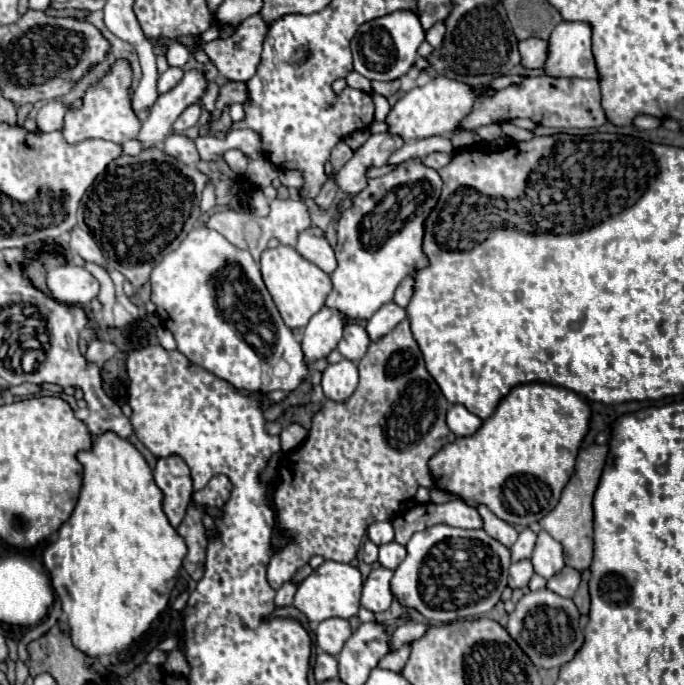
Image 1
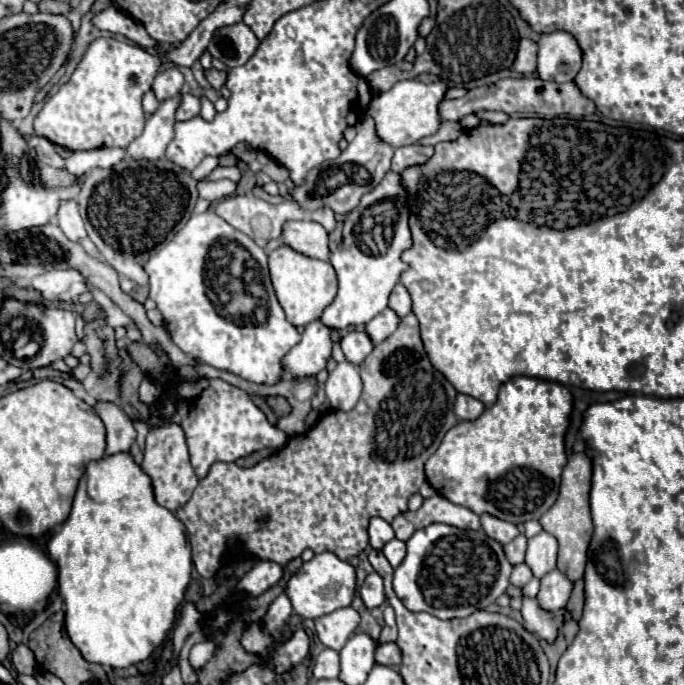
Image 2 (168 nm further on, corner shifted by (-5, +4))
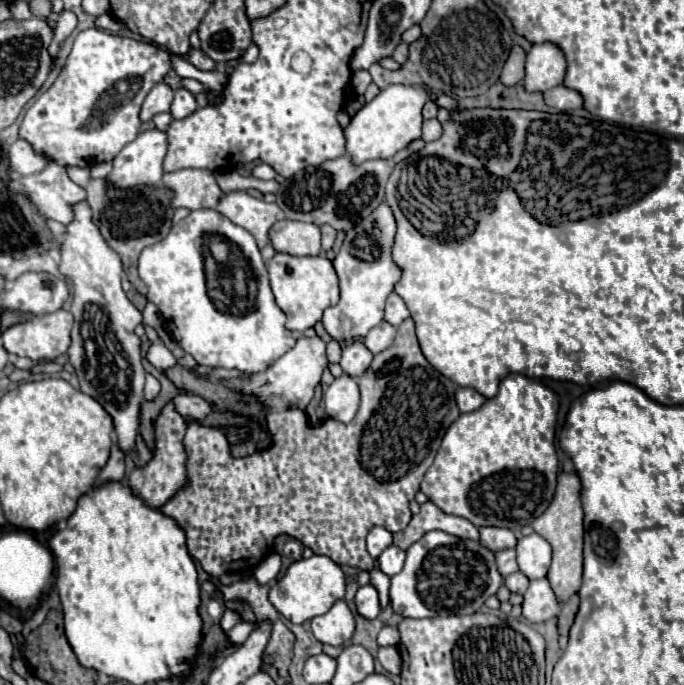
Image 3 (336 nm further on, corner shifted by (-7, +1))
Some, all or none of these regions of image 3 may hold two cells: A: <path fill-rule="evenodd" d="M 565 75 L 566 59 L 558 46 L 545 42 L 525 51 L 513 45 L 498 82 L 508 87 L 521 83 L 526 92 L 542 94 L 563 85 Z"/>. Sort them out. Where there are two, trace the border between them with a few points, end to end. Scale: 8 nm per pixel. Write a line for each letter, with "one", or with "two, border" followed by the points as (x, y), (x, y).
A: two, border (527, 51), (525, 53), (524, 72), (521, 83)

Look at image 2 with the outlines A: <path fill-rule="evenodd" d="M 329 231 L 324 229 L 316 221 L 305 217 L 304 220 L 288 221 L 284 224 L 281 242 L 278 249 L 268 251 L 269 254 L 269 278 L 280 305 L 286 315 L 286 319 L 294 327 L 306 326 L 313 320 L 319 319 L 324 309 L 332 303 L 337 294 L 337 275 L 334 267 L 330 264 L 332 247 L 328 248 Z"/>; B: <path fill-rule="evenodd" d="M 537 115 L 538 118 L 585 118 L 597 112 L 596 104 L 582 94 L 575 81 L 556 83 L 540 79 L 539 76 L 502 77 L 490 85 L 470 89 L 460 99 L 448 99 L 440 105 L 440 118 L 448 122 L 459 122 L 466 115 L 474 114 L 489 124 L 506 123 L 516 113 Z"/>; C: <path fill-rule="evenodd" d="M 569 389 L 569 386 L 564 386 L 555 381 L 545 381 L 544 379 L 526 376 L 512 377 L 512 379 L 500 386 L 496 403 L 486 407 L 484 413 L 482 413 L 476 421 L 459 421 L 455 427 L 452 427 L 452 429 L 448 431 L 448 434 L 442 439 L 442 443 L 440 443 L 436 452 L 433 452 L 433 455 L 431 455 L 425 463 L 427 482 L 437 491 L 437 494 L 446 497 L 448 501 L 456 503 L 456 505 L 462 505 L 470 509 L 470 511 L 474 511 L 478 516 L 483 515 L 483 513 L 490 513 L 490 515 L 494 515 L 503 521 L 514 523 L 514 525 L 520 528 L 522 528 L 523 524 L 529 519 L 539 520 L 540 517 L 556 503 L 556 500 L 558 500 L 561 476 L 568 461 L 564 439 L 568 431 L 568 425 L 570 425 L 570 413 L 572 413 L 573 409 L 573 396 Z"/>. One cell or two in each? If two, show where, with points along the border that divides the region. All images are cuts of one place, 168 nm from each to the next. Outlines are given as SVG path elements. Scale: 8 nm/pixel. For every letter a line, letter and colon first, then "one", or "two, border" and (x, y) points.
A: two, border (281, 242), (303, 254), (328, 261)
B: two, border (474, 114), (480, 110), (503, 110), (511, 116)
C: one

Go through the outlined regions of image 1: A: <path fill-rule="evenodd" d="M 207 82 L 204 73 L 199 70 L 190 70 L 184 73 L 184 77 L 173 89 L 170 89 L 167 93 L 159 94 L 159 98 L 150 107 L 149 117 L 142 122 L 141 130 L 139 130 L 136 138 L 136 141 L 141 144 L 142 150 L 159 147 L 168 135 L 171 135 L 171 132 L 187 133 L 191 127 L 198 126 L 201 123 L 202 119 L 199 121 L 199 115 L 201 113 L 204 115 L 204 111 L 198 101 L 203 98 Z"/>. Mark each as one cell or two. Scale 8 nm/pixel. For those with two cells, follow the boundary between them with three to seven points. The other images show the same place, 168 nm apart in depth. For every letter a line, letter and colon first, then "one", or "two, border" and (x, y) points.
A: two, border (197, 103), (193, 102), (190, 104), (175, 119), (171, 126), (172, 131)

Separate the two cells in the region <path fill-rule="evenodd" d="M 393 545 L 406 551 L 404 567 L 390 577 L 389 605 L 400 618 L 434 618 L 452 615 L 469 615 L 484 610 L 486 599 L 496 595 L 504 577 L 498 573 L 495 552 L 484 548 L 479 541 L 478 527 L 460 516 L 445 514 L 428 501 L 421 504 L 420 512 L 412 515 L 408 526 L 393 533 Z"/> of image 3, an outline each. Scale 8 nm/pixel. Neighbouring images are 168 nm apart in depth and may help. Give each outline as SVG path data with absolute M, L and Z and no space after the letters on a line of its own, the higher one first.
M428 501L421 504L420 512L412 515L404 530L393 533L393 545L408 550L414 542L432 531L442 531L461 539L479 541L478 527L460 516L445 514L438 506Z
M432 531L414 542L406 551L404 567L390 577L389 605L400 618L434 618L452 615L469 615L484 610L486 599L496 595L504 577L498 573L495 552L484 548L480 541L461 539L442 531Z

